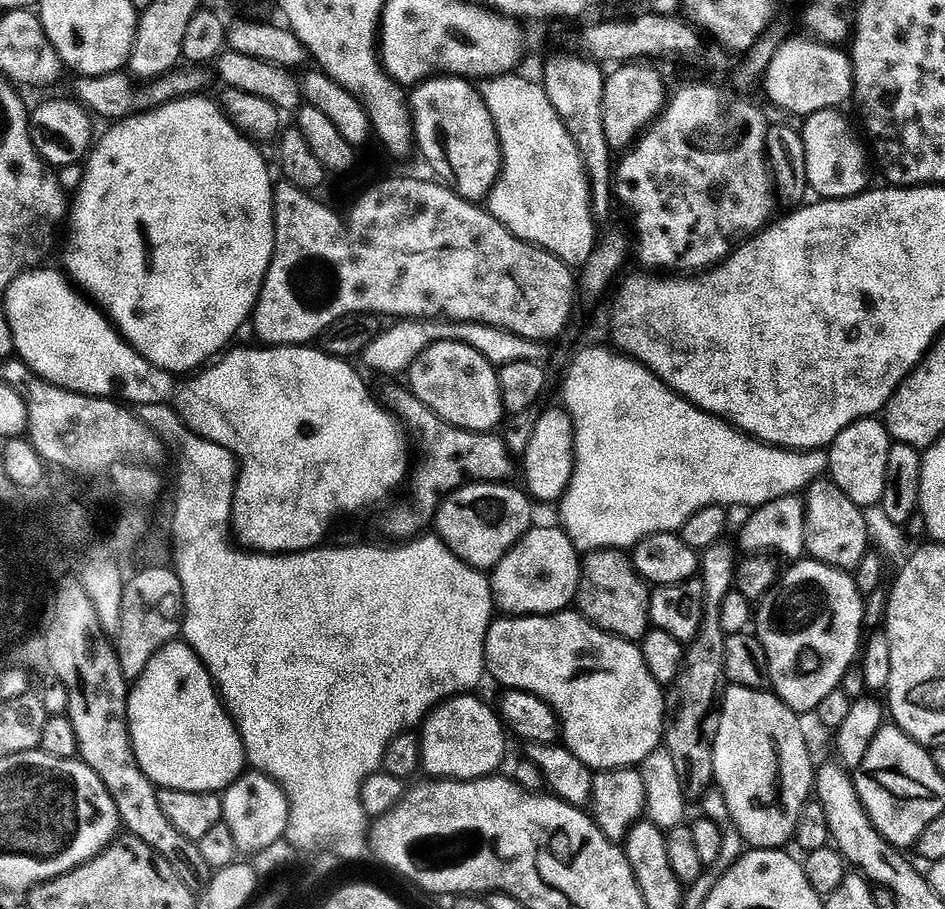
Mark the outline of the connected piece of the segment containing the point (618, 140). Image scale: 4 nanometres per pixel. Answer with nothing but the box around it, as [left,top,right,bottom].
[602,62,666,149]

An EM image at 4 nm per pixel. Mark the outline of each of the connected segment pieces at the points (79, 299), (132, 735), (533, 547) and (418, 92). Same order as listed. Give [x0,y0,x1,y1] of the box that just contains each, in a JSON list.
[[2,266,180,406],[125,640,245,793],[490,527,582,617],[409,76,500,203]]

